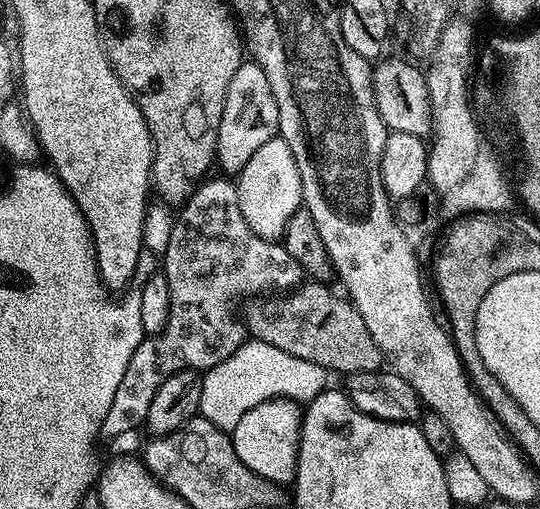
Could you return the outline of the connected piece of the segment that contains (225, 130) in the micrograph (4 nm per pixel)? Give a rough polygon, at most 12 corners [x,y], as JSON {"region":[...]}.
{"region":[[255,62],[230,78],[216,160],[238,174],[280,131]]}

